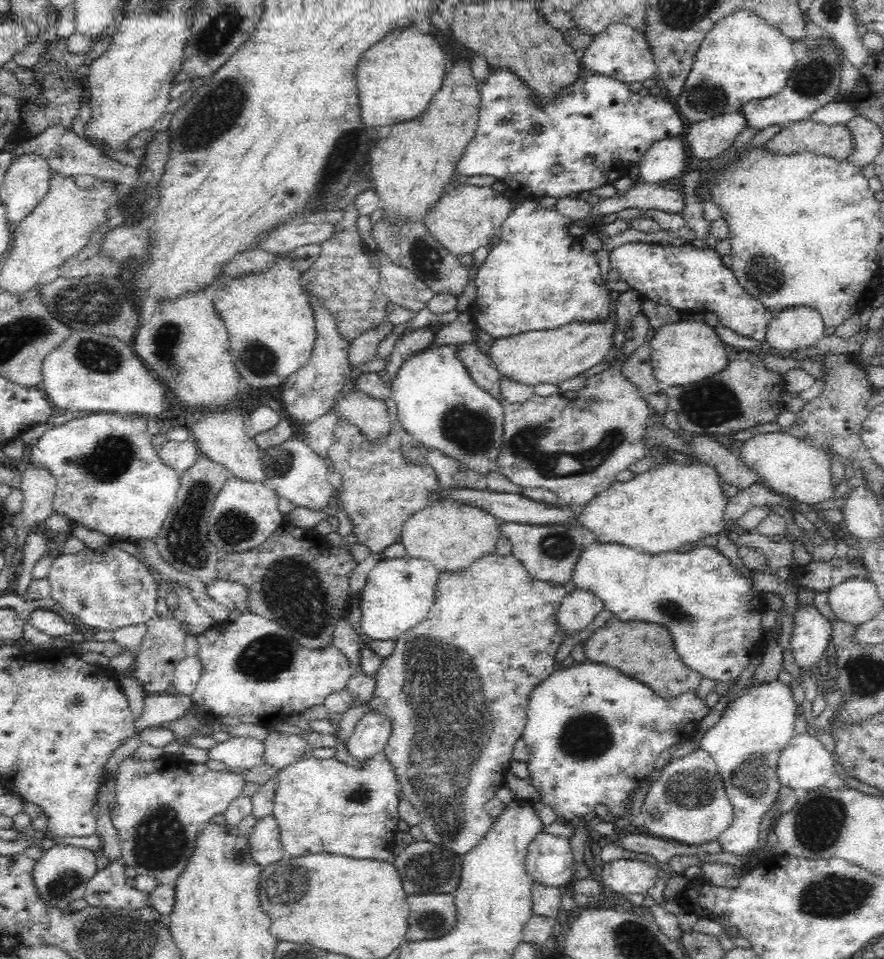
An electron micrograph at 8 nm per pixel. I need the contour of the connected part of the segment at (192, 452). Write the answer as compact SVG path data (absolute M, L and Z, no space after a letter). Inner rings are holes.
M190 435L182 442L167 440L160 446L158 454L166 466L176 469L176 472L181 475L196 462L199 450L195 439Z

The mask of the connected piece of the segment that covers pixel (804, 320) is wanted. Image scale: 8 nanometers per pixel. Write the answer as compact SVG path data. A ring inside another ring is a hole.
M791 306L772 313L766 344L780 352L804 350L824 337L820 311L809 306Z

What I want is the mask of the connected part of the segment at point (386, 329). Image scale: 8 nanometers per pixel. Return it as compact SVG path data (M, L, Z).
M386 319L371 329L365 330L364 334L360 334L356 340L353 340L348 350L352 368L366 364L376 358L376 347L388 334L392 334L394 326L392 321Z

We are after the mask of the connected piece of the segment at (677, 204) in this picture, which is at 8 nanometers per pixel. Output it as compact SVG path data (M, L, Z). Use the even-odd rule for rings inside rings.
M636 180L624 194L602 199L591 208L589 214L592 218L598 219L628 209L656 209L676 214L684 208L684 203L682 190L665 189L657 183Z

